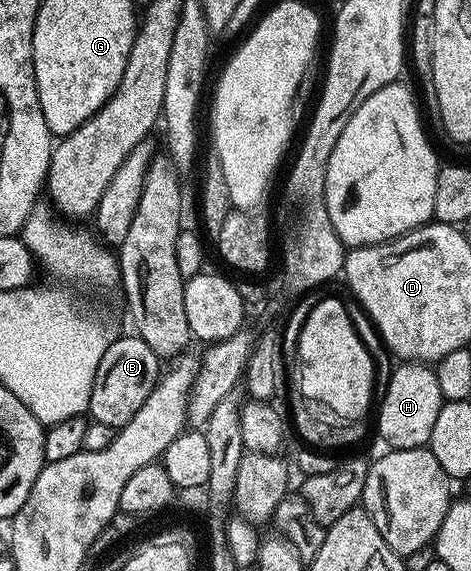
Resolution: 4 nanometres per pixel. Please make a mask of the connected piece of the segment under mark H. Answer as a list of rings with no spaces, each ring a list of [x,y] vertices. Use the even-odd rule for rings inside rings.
[[[403,362],[391,372],[383,401],[378,401],[379,436],[387,443],[388,449],[421,448],[430,445],[433,425],[437,414],[445,403],[441,388],[437,386],[434,367],[423,362]]]

